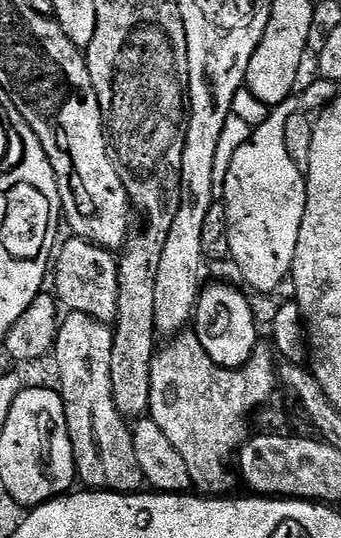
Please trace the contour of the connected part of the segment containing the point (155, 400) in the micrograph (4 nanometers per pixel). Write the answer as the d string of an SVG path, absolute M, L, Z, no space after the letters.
M184 330L174 338L168 339L167 344L156 351L151 360L151 389L149 390L149 419L161 426L161 434L173 442L177 454L185 461L189 470L194 491L205 496L225 496L237 484L234 471L227 469L227 463L232 463L239 449L247 443L247 419L258 413L264 407L263 403L270 398L277 388L277 356L272 345L260 342L255 346L255 352L240 368L222 368L205 354L205 346L196 338L194 331Z

